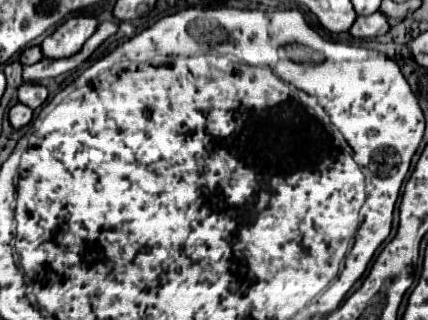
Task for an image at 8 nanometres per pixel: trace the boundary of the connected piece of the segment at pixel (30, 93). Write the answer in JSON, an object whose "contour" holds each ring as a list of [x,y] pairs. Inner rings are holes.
{"contour":[[[25,82],[23,86],[19,86],[17,96],[19,96],[19,102],[23,102],[25,106],[29,106],[29,108],[35,110],[35,108],[39,108],[39,106],[47,100],[49,92],[47,92],[47,88],[41,86],[41,84]]]}

